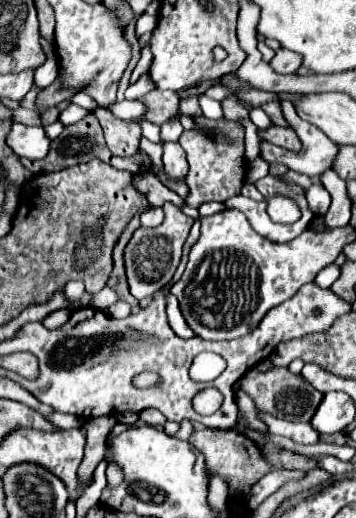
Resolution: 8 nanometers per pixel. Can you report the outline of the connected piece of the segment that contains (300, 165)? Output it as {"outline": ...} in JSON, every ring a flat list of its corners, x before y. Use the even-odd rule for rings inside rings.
{"outline":[[283,100,281,106,283,106,283,118,297,132,303,146,299,152,289,152,289,150,283,150,279,146,261,142,259,156,267,164,281,162,295,172,301,172,307,176,319,176,321,172,331,168,333,158,337,154,337,146,317,126,301,120,295,112,295,106,289,100]]}

